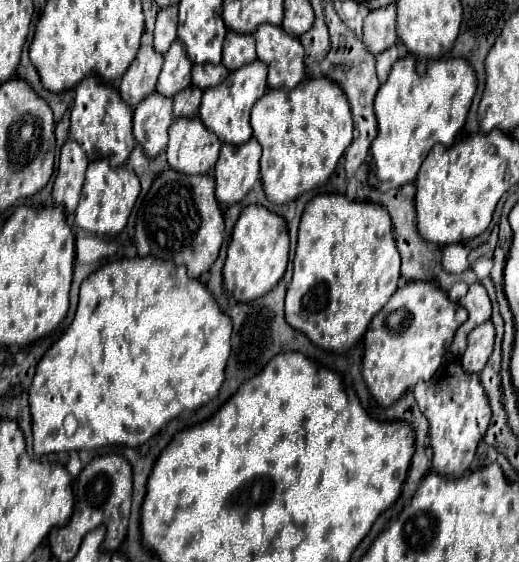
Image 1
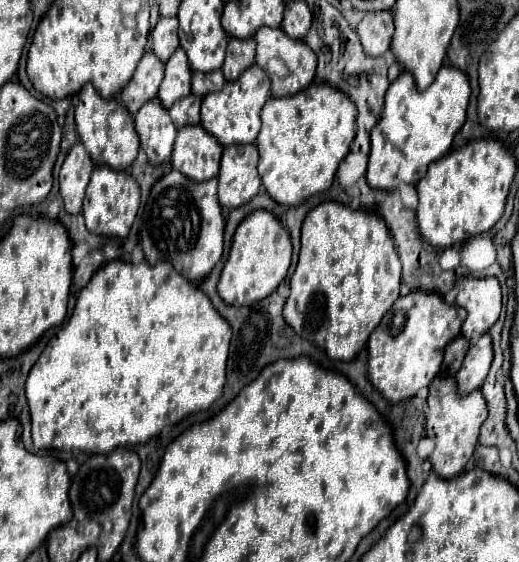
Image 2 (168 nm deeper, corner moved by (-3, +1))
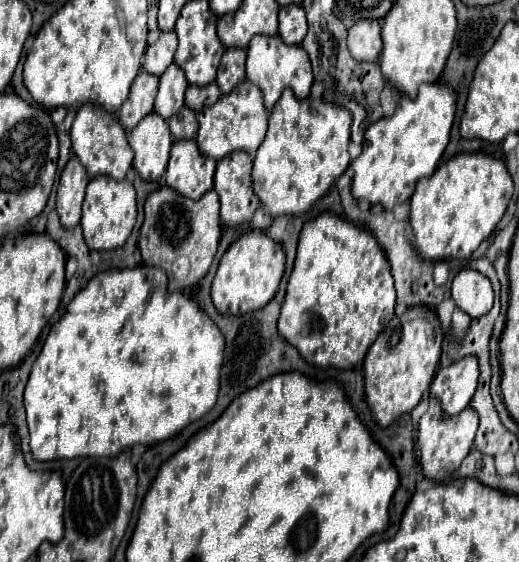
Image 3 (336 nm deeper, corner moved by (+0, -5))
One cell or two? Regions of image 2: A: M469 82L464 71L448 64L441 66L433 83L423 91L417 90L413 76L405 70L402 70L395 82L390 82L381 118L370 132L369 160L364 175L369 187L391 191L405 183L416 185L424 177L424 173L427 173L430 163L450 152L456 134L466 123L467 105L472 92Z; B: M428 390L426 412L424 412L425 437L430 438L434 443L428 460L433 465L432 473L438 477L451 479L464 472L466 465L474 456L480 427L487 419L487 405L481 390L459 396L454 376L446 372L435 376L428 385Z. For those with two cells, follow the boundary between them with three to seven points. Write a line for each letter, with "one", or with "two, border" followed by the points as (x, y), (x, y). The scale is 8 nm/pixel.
A: one
B: one

